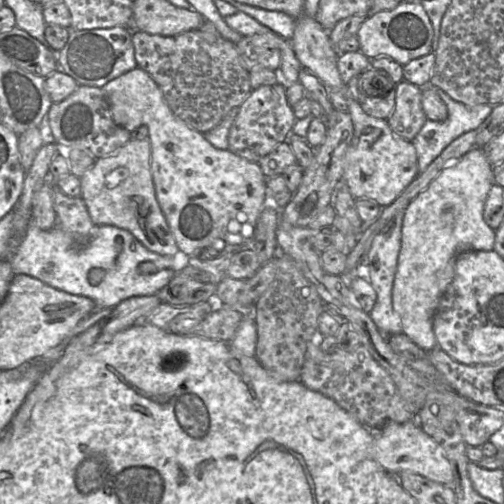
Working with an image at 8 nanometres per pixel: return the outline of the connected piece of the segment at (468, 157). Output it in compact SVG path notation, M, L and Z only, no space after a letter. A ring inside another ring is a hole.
M473 147L443 168L405 209L392 305L401 318L402 333L427 353L438 347L433 319L453 281L457 256L463 251L494 248L495 230L483 218L484 204L494 183L493 165L482 148Z

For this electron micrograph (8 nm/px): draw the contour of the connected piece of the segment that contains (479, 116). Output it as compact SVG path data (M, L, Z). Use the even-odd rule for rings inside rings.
M440 88L433 89L445 103L448 116L441 122L427 119L411 141L416 149L419 173L453 140L466 132L476 130L494 107L488 104L466 105L453 100Z

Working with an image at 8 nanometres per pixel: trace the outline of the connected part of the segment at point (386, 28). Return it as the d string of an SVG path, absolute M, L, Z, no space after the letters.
M419 1L400 2L394 9L371 11L356 34L359 51L369 59L386 56L401 65L431 52L433 28Z

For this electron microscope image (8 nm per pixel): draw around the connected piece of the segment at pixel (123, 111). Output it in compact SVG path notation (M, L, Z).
M138 66L101 87L116 125L132 132L142 125L148 127L151 145L151 172L160 208L172 231L181 257L190 255L213 259L221 253L239 252L253 241L257 219L262 208L270 203L266 177L258 162L246 160L229 149L215 148L204 134L176 117L166 103L153 78Z

